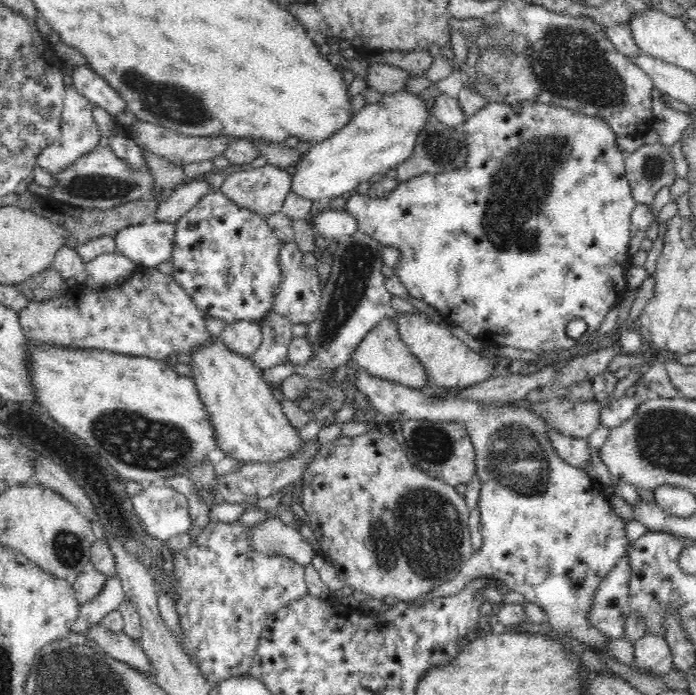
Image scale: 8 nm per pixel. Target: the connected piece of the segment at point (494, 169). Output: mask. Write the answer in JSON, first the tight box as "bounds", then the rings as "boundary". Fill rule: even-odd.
{"bounds":[346,101,637,355],"boundary":[[[490,101],[477,114],[466,120],[459,128],[464,132],[468,156],[462,168],[456,168],[443,175],[425,173],[400,181],[399,186],[384,198],[354,194],[346,202],[346,211],[358,223],[358,230],[376,239],[384,246],[394,246],[400,251],[399,261],[394,266],[394,274],[406,287],[410,299],[417,304],[433,309],[449,324],[462,327],[470,336],[479,339],[486,347],[512,346],[518,350],[530,350],[534,355],[554,350],[568,350],[577,343],[588,342],[600,328],[612,306],[617,306],[630,289],[626,272],[633,266],[630,247],[631,212],[637,202],[627,178],[624,165],[625,152],[618,147],[617,134],[604,120],[587,114],[538,101],[523,101],[517,107],[502,102]],[[581,318],[588,324],[588,330],[580,339],[566,335],[566,327],[572,320]]]}

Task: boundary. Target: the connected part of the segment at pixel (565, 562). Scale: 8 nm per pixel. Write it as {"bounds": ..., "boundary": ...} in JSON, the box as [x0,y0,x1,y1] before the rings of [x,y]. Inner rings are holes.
{"bounds":[355,371,629,654],"boundary":[[[360,371],[357,373],[355,387],[361,392],[359,393],[359,397],[367,398],[368,404],[374,406],[374,408],[378,410],[380,414],[383,414],[383,416],[388,416],[391,422],[395,420],[401,422],[409,420],[429,420],[466,423],[466,429],[468,429],[468,433],[470,433],[470,442],[474,443],[474,453],[476,453],[476,474],[478,474],[478,478],[481,482],[478,506],[481,516],[479,532],[483,537],[483,546],[480,548],[480,551],[476,551],[470,558],[470,561],[463,567],[463,570],[458,573],[458,576],[454,578],[454,581],[442,584],[439,588],[433,589],[431,592],[428,592],[416,601],[408,601],[404,603],[406,603],[406,605],[415,605],[416,603],[423,603],[424,601],[430,602],[430,600],[434,600],[434,598],[446,598],[446,596],[458,594],[458,592],[464,590],[470,582],[479,578],[498,578],[498,581],[502,582],[502,584],[504,584],[504,586],[510,591],[524,595],[527,603],[534,603],[542,608],[544,614],[547,616],[548,624],[550,624],[553,629],[559,630],[560,632],[568,632],[572,638],[576,638],[580,642],[583,642],[589,649],[594,650],[597,654],[608,654],[606,642],[609,640],[609,636],[602,633],[600,629],[594,627],[594,625],[590,623],[590,619],[586,616],[590,616],[590,607],[594,603],[594,598],[600,584],[604,581],[607,574],[610,573],[617,566],[618,562],[620,562],[620,560],[627,554],[629,542],[625,530],[626,522],[621,518],[618,518],[614,511],[612,511],[610,498],[606,495],[606,489],[600,481],[590,477],[584,469],[576,468],[566,463],[566,461],[562,460],[562,457],[558,456],[558,453],[550,442],[547,433],[550,428],[547,422],[541,416],[531,412],[531,410],[523,408],[523,406],[517,406],[519,400],[514,400],[514,402],[502,402],[502,404],[498,404],[497,402],[474,402],[473,400],[461,398],[461,396],[443,400],[443,397],[428,396],[423,394],[419,389],[413,389],[394,381],[372,376],[368,371]]]}

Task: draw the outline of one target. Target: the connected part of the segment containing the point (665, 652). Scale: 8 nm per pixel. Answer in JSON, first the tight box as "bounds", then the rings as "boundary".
{"bounds":[633,633,673,677],"boundary":[[[646,633],[633,642],[633,648],[636,668],[640,673],[660,677],[673,668],[672,649],[664,635]]]}

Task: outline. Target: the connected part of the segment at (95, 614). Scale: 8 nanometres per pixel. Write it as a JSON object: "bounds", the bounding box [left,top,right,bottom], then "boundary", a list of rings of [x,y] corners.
{"bounds":[72,576,126,634],"boundary":[[[108,576],[106,587],[91,602],[82,604],[76,622],[72,624],[74,632],[86,634],[90,626],[101,624],[104,616],[109,612],[119,608],[120,604],[126,599],[121,581],[118,576]]]}

